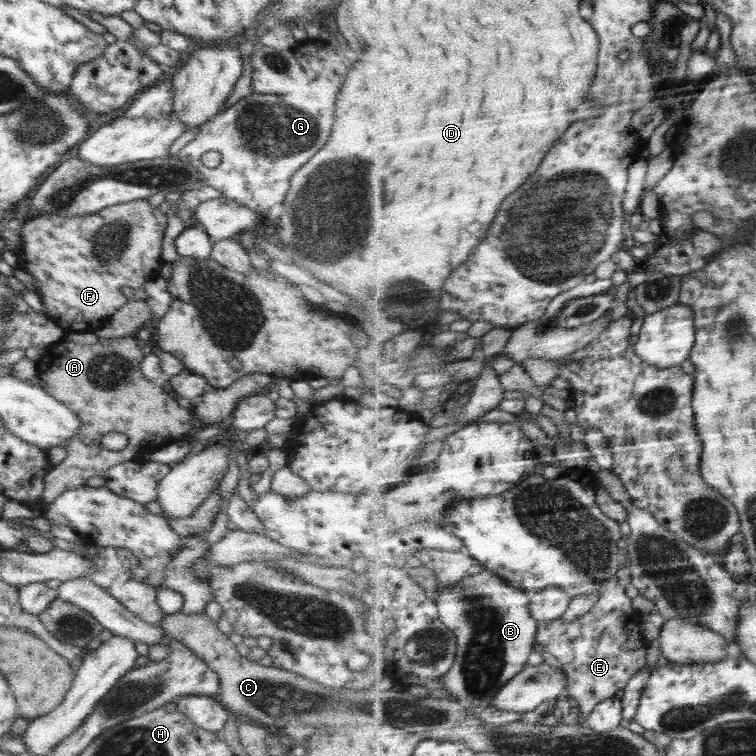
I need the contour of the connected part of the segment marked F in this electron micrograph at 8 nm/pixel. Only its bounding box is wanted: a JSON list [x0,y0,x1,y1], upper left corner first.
[14,199,167,333]

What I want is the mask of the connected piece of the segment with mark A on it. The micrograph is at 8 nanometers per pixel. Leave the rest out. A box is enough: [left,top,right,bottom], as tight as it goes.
[39,335,209,505]

